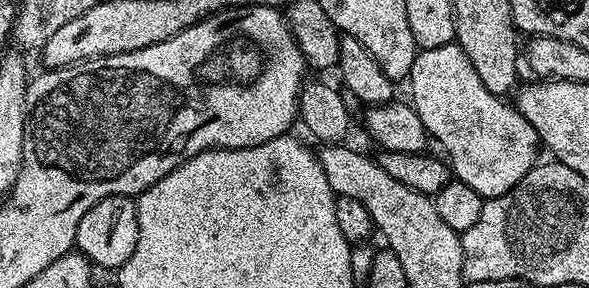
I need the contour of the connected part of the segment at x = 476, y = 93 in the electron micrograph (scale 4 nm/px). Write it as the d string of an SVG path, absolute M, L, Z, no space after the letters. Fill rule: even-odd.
M456 44L419 50L410 69L408 85L414 111L420 116L427 135L446 149L444 154L453 177L468 184L468 188L476 188L483 200L500 196L520 184L520 180L524 180L524 176L539 161L540 143L536 128L532 128L532 124L528 124L528 120L524 120L521 112L511 103L509 106L505 97L484 88L484 80L476 76L472 60L468 60L466 53Z

